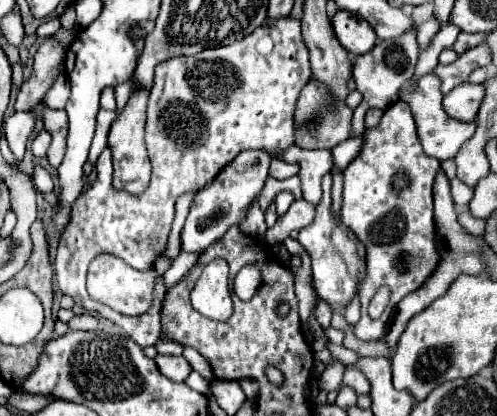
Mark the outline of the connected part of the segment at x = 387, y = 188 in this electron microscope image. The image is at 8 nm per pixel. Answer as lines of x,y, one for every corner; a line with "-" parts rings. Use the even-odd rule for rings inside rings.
398,100
390,108
386,108
382,120
378,126
368,128
362,136
364,144
360,154
348,164
344,170
344,200
342,200
342,222
358,236
358,240
366,248
366,278
360,286
360,302
362,302
362,316
358,324
354,326
354,334
360,340
378,340
386,334
386,326
390,324
390,318
394,316
394,310
398,302
420,288
424,280
434,272
440,256
434,246
434,218
432,218
432,186
434,178
440,172
440,162
434,160
432,156
426,156
422,150
422,144
416,134
416,124
414,116
410,112
410,106
404,100
-
404,174
408,178
408,184
404,188
394,188
394,176
-
380,286
390,286
392,298
390,304
386,306
386,312
378,318
372,320
368,316
368,302
374,296
374,292

